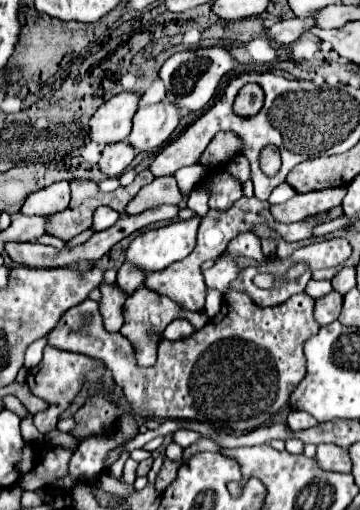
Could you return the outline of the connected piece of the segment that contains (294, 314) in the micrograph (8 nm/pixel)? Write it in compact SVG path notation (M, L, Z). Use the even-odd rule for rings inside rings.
M252 232L238 234L222 254L222 258L216 260L216 264L210 270L203 271L206 286L222 291L224 302L222 312L214 316L204 328L194 332L192 336L170 342L162 340L158 346L158 362L152 368L140 368L134 356L134 350L130 342L122 334L110 334L102 326L102 316L98 312L98 302L86 298L78 306L72 306L62 320L56 324L54 330L48 334L48 344L68 350L68 352L80 352L92 358L98 358L106 364L106 368L112 372L114 382L122 388L124 398L132 406L132 414L138 418L180 418L180 420L200 420L220 430L236 430L236 432L250 432L254 428L264 426L278 410L290 402L292 390L300 384L300 380L306 374L306 356L304 356L304 342L320 330L320 324L314 318L314 298L308 298L308 294L290 296L286 302L270 308L262 308L252 302L252 298L246 292L232 290L230 284L236 280L242 272L240 266L236 266L236 258L246 256L252 260L262 262L266 256L262 252L260 240Z

